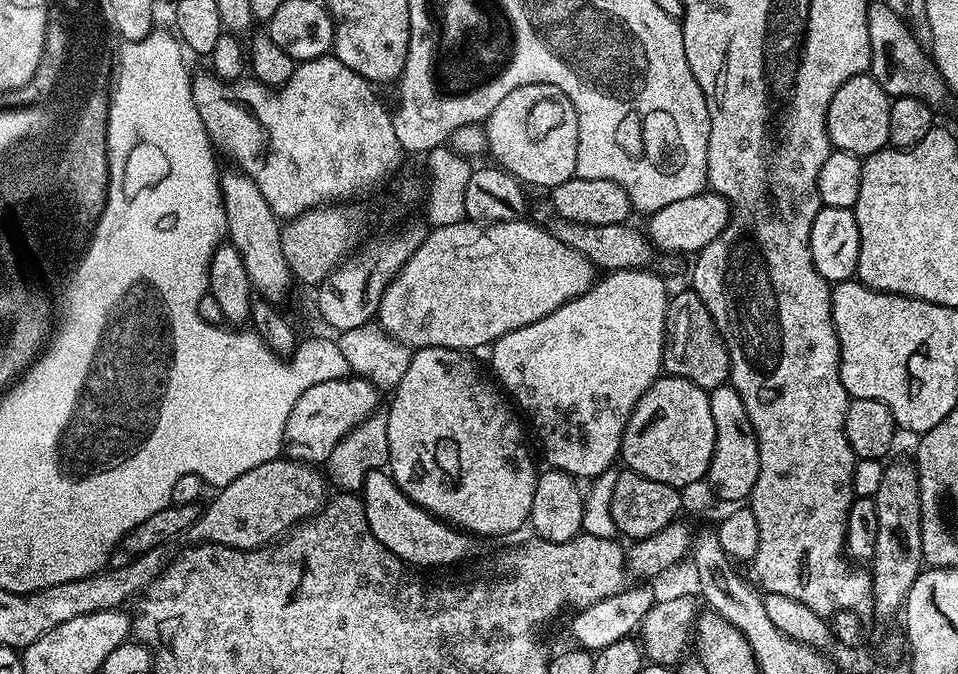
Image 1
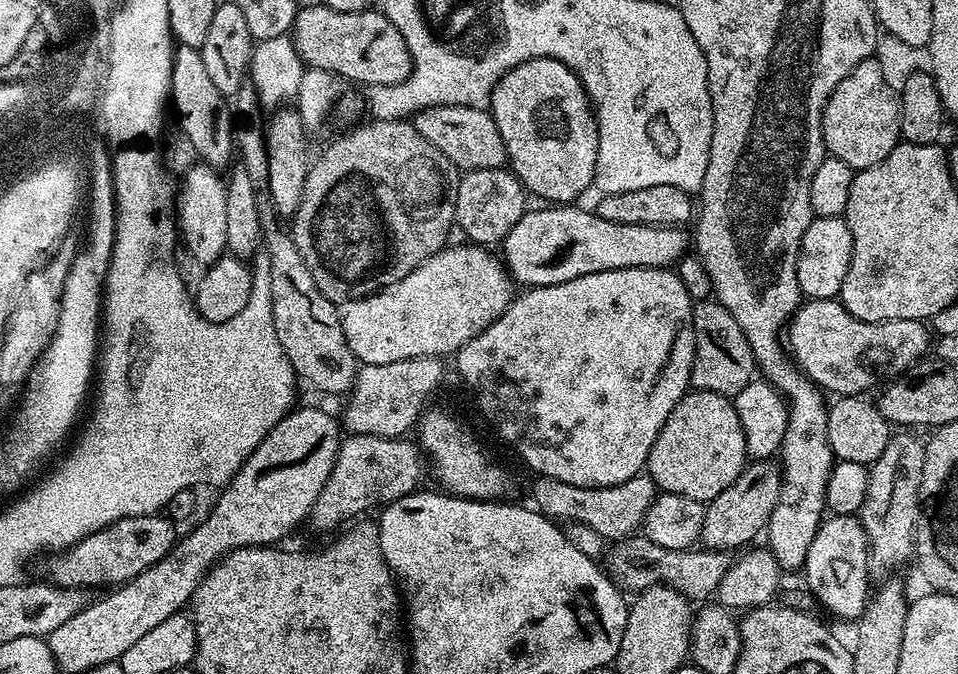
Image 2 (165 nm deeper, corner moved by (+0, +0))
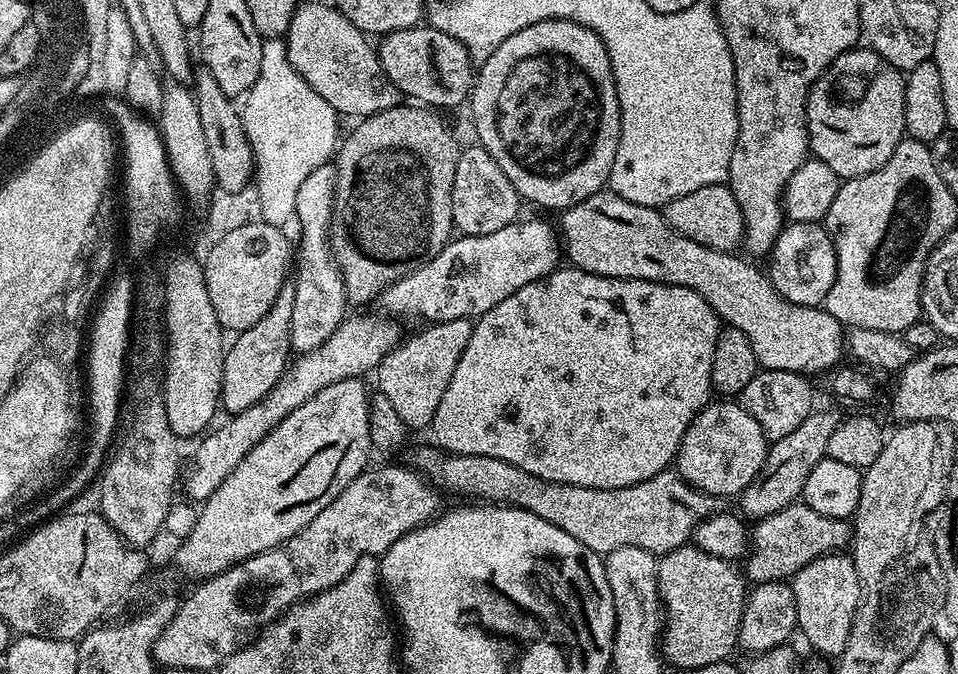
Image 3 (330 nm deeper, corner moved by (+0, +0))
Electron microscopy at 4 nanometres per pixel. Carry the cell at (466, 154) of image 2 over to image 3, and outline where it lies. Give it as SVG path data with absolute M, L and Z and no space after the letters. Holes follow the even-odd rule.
M301 3L297 7L286 37L288 58L294 70L341 117L363 118L397 108L402 94L382 70L380 53L373 41L350 18L343 16L339 8L328 4Z

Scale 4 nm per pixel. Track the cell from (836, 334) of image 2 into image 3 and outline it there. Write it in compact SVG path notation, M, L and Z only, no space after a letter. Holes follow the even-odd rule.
M601 190L572 208L563 209L559 216L558 236L562 241L563 255L571 267L606 278L649 280L694 290L694 294L706 298L708 305L716 311L725 325L746 334L746 339L754 350L756 363L761 369L769 372L819 374L841 363L840 355L845 355L846 352L846 328L823 306L811 308L783 300L767 275L752 265L755 263L751 259L736 252L714 250L710 246L702 246L702 242L680 236L665 222L663 211L650 206L638 206L638 202L626 202L626 198L610 190Z

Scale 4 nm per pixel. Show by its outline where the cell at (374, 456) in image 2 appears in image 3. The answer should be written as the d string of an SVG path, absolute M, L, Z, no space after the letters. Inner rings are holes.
M435 446L417 450L414 468L437 489L445 493L448 491L456 496L473 496L473 501L491 502L497 506L525 508L527 512L538 514L538 518L546 518L546 522L558 526L558 530L566 530L566 534L570 534L570 538L578 538L582 546L601 554L613 552L622 546L638 546L653 554L663 554L680 548L691 541L696 525L718 508L717 497L699 492L694 485L685 482L672 470L659 472L654 474L654 478L646 478L646 482L638 482L634 486L625 488L583 488L573 484L543 480L526 470L518 470L518 466L510 466L510 462L502 462L498 458L454 454L441 451Z

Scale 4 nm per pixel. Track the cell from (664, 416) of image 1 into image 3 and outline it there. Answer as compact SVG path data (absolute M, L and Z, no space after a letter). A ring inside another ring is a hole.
M724 398L717 401L717 404L716 401L708 403L694 422L690 422L676 452L674 468L685 482L707 496L736 498L746 486L750 486L758 470L762 470L770 441L764 437L762 426L750 418L743 404Z

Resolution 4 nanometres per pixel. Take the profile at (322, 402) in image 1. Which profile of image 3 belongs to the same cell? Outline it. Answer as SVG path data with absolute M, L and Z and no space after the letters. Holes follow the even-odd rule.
M468 318L429 323L417 336L397 344L374 369L374 376L380 379L379 395L390 398L398 418L402 418L410 430L427 429L431 425L434 410L438 410L438 402L442 402L442 394L446 394L446 386L450 386L450 374L454 374L466 342L470 342L472 325L473 321Z

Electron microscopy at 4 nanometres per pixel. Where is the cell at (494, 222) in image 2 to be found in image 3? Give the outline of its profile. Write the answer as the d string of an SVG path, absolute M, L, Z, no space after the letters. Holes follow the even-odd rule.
M479 144L467 146L461 151L454 174L451 191L451 214L453 227L466 236L485 236L515 223L522 201L514 190L513 183L502 172L498 162L490 157Z

